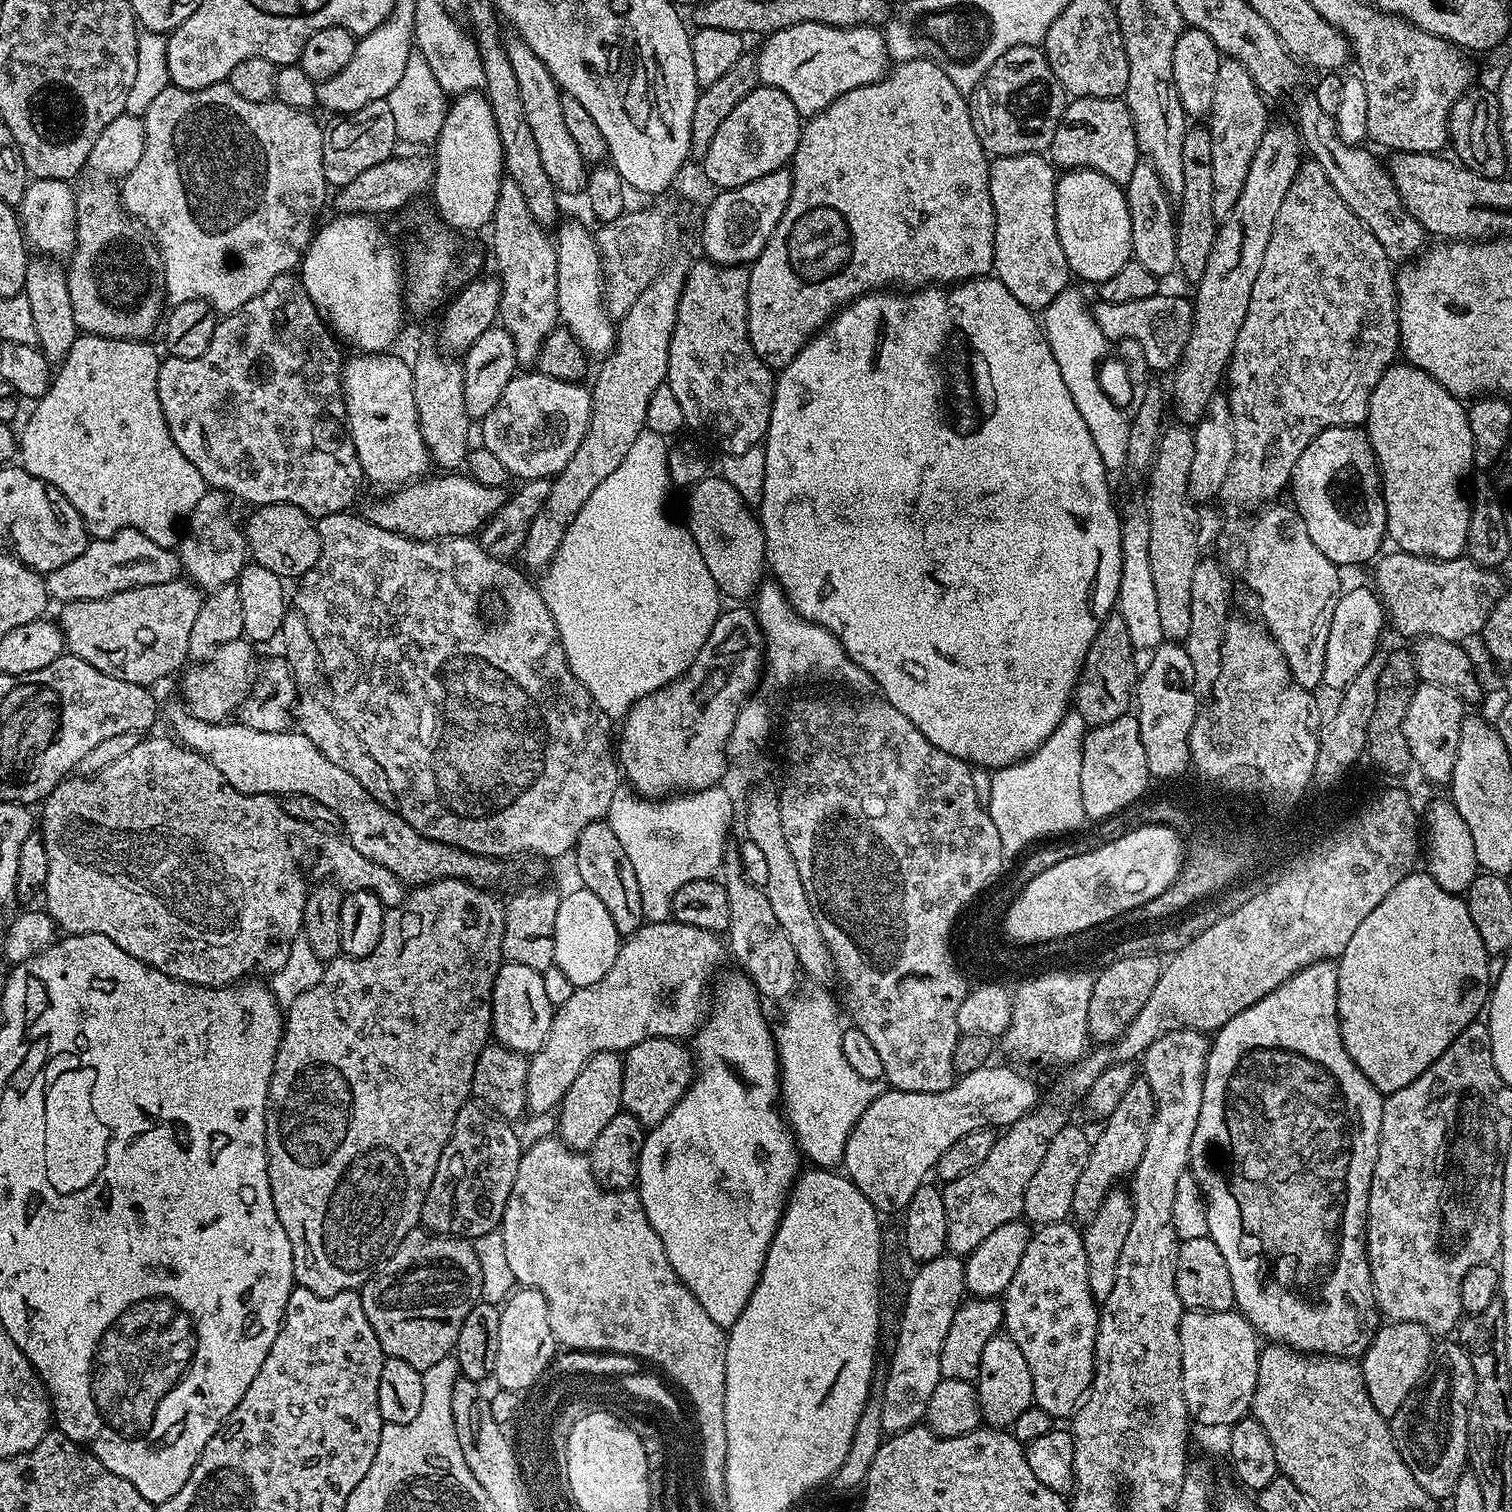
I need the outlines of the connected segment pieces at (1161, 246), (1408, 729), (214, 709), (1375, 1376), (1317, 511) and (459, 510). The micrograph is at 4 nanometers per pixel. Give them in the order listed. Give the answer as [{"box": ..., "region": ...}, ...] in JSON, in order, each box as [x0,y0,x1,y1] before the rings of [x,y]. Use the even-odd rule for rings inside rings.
[{"box":[1124,162,1177,278],"region":[[[1141,162],[1134,166],[1134,174],[1130,174],[1130,182],[1124,188],[1124,197],[1130,210],[1130,238],[1135,260],[1142,262],[1142,266],[1146,266],[1146,270],[1150,270],[1150,274],[1158,278],[1175,273],[1177,266],[1174,204],[1152,164]]]},{"box":[1404,683,1466,785],"region":[[[1421,683],[1412,692],[1412,701],[1404,715],[1404,737],[1408,739],[1408,749],[1413,765],[1432,784],[1447,785],[1452,779],[1456,765],[1460,726],[1466,715],[1465,705],[1450,690],[1442,686]]]},{"box":[183,638,254,724],"region":[[[241,638],[234,642],[226,642],[214,655],[209,656],[203,662],[193,663],[183,673],[184,676],[184,700],[187,711],[191,715],[202,718],[211,724],[219,724],[227,721],[228,716],[237,711],[244,699],[252,691],[254,675],[252,676],[252,648],[253,645],[247,639]]]},{"box":[1359,1322,1434,1418],"region":[[[1388,1322],[1385,1325],[1385,1328],[1384,1325],[1377,1327],[1359,1365],[1370,1402],[1374,1402],[1374,1410],[1390,1418],[1398,1414],[1404,1399],[1425,1379],[1428,1362],[1432,1359],[1434,1336],[1428,1329],[1414,1322]]]},{"box":[1291,427,1388,564],"region":[[[1363,427],[1327,428],[1315,436],[1294,466],[1291,492],[1291,503],[1306,522],[1310,539],[1332,564],[1364,564],[1377,559],[1380,543],[1386,540],[1388,519],[1376,455]]]},{"box":[366,474,505,540],"region":[[[467,474],[436,475],[440,476],[413,480],[384,494],[369,506],[366,519],[374,526],[382,526],[382,530],[397,532],[412,540],[445,540],[448,536],[479,533],[505,502],[504,488],[482,486]]]}]

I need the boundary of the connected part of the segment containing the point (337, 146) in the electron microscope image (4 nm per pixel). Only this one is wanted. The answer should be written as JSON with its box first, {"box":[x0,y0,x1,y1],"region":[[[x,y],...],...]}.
{"box":[322,100,398,186],"region":[[[387,100],[370,102],[362,106],[362,110],[337,115],[333,120],[336,121],[324,128],[322,142],[322,170],[329,185],[343,186],[354,182],[354,178],[370,170],[370,166],[393,159],[395,152],[392,151],[398,147],[398,141],[394,130],[394,113]]]}

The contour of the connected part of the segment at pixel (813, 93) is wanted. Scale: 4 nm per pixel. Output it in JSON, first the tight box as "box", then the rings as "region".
{"box":[754,22,890,118],"region":[[[802,22],[798,26],[786,26],[782,30],[771,33],[767,37],[768,40],[760,48],[760,53],[755,53],[754,59],[756,61],[756,75],[759,83],[766,88],[777,88],[782,90],[782,94],[786,94],[790,98],[790,102],[794,102],[794,106],[800,111],[801,117],[807,118],[810,116],[817,116],[823,108],[830,106],[830,102],[834,102],[842,94],[846,94],[850,90],[854,90],[863,84],[873,84],[876,80],[880,80],[884,73],[889,71],[890,57],[888,54],[888,47],[884,44],[884,33],[879,27],[865,26],[862,28],[839,28],[838,26],[826,26],[818,22]]]}

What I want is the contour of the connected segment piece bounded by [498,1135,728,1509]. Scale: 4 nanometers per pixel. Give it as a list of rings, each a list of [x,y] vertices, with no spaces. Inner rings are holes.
[[[555,1135],[544,1137],[542,1140],[535,1140],[532,1144],[527,1145],[520,1153],[520,1161],[518,1162],[518,1178],[514,1178],[514,1190],[510,1190],[510,1198],[506,1202],[506,1210],[504,1211],[504,1219],[500,1222],[498,1229],[498,1237],[500,1236],[500,1244],[504,1247],[504,1264],[508,1267],[508,1272],[517,1281],[515,1282],[521,1288],[533,1288],[542,1294],[542,1298],[546,1298],[546,1306],[550,1306],[550,1330],[554,1330],[554,1338],[557,1345],[566,1347],[568,1350],[575,1350],[579,1344],[589,1344],[590,1348],[612,1348],[612,1344],[616,1344],[616,1348],[624,1348],[624,1352],[644,1352],[644,1356],[652,1356],[652,1360],[660,1360],[661,1366],[666,1371],[672,1372],[678,1380],[683,1381],[685,1388],[692,1395],[692,1400],[696,1402],[696,1408],[699,1409],[700,1424],[703,1424],[703,1441],[699,1445],[702,1449],[702,1455],[698,1460],[698,1478],[700,1474],[700,1484],[704,1487],[702,1493],[703,1499],[709,1505],[712,1504],[716,1508],[723,1509],[726,1504],[726,1493],[724,1491],[724,1467],[726,1466],[726,1346],[728,1345],[728,1338],[725,1329],[718,1326],[718,1322],[714,1322],[714,1318],[710,1318],[710,1314],[706,1314],[706,1310],[702,1310],[702,1302],[698,1302],[698,1298],[694,1298],[694,1294],[690,1294],[690,1290],[685,1284],[680,1282],[678,1274],[674,1270],[674,1266],[670,1266],[670,1258],[666,1258],[666,1250],[662,1246],[662,1238],[658,1238],[658,1234],[654,1230],[654,1226],[650,1226],[650,1218],[646,1218],[646,1210],[640,1201],[640,1193],[636,1190],[613,1190],[610,1188],[603,1188],[603,1186],[596,1181],[592,1173],[592,1167],[588,1161],[587,1155],[582,1152],[575,1152],[573,1148],[568,1148],[559,1138]]]

